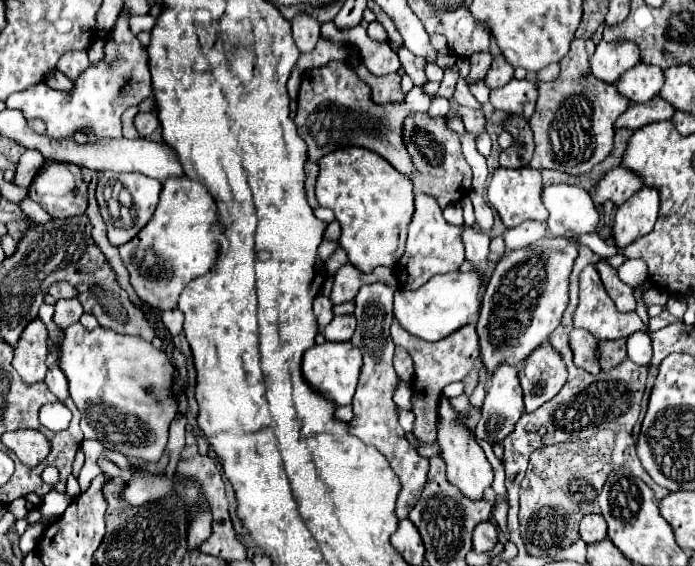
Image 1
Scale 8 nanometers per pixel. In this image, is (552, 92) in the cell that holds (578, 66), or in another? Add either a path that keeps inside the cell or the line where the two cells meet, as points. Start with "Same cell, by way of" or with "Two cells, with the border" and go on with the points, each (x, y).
Same cell, by way of (568, 82)

